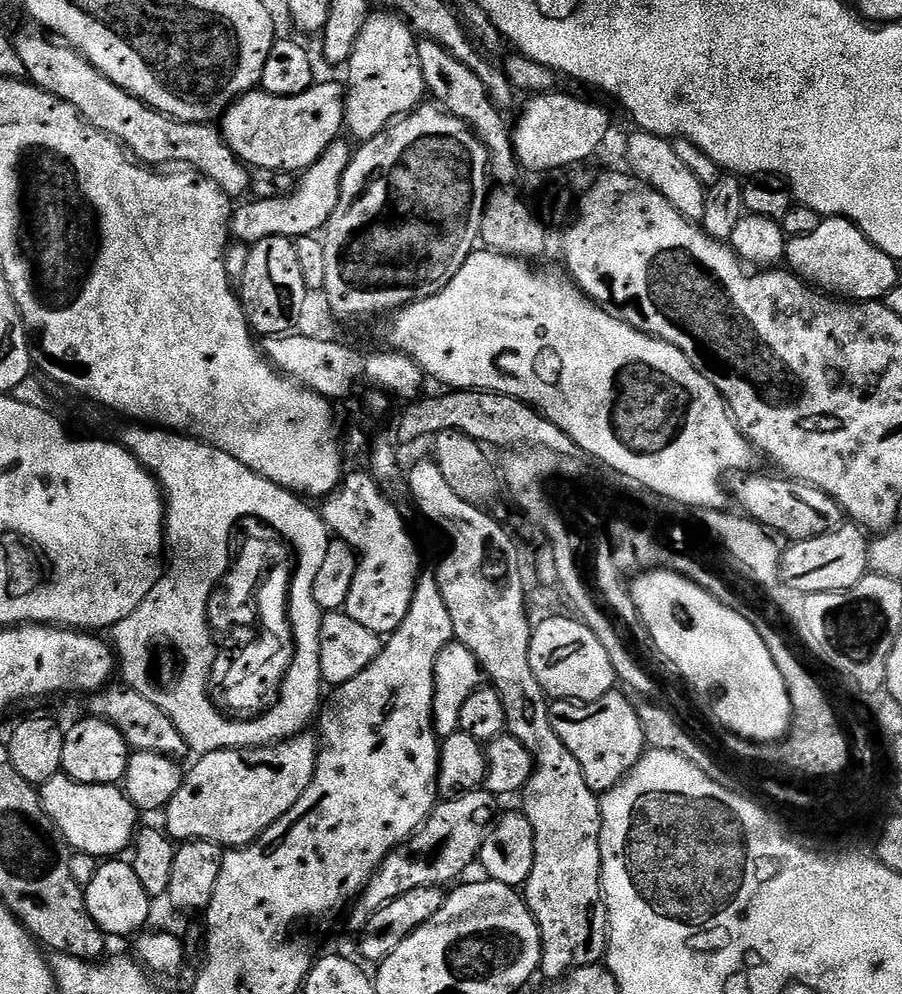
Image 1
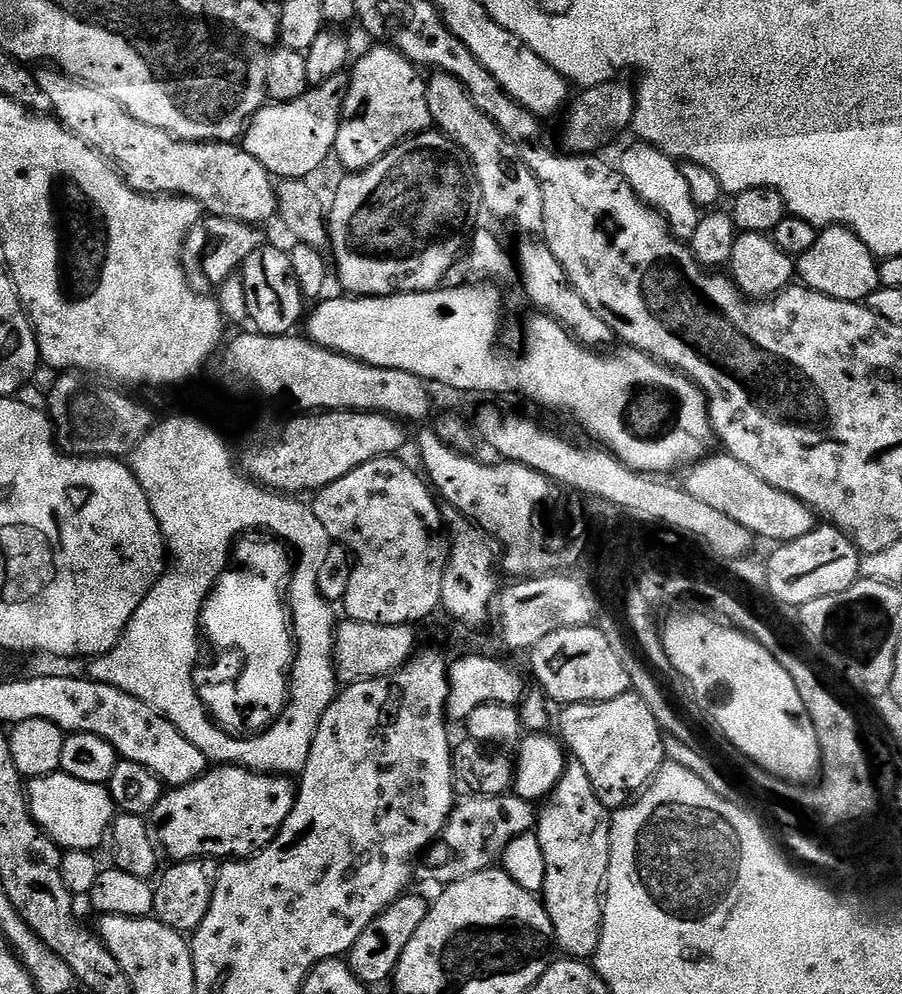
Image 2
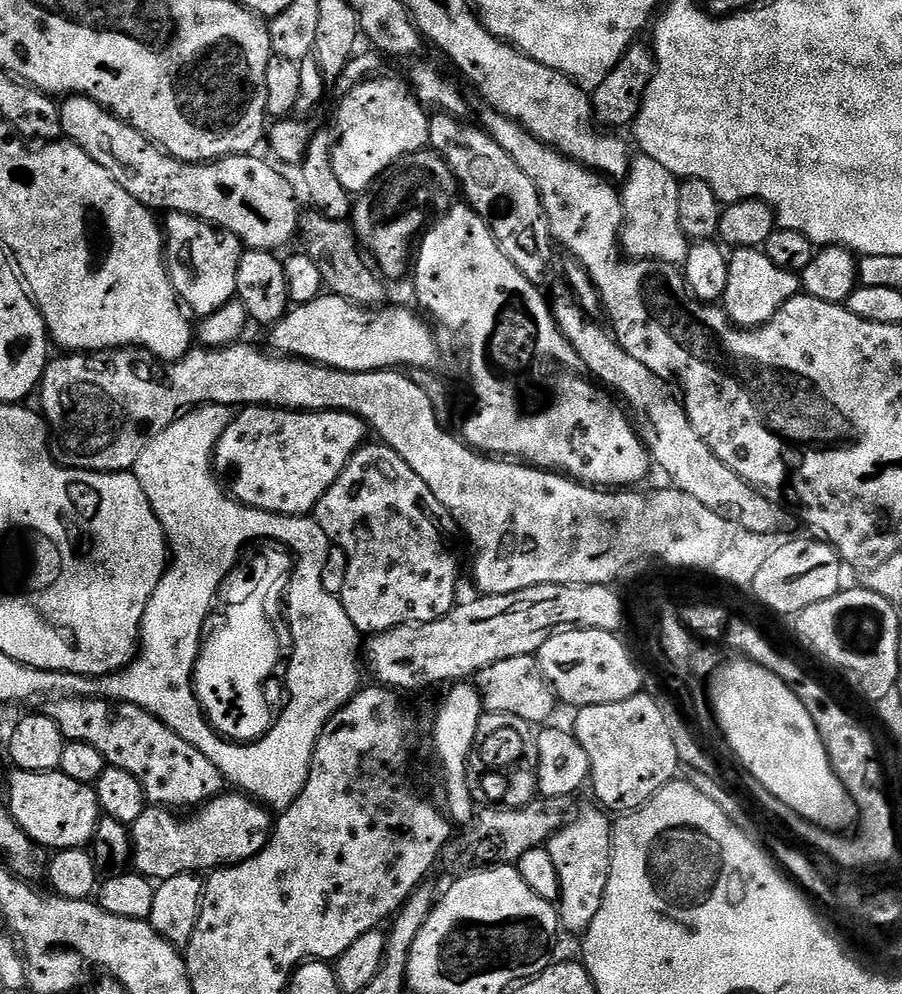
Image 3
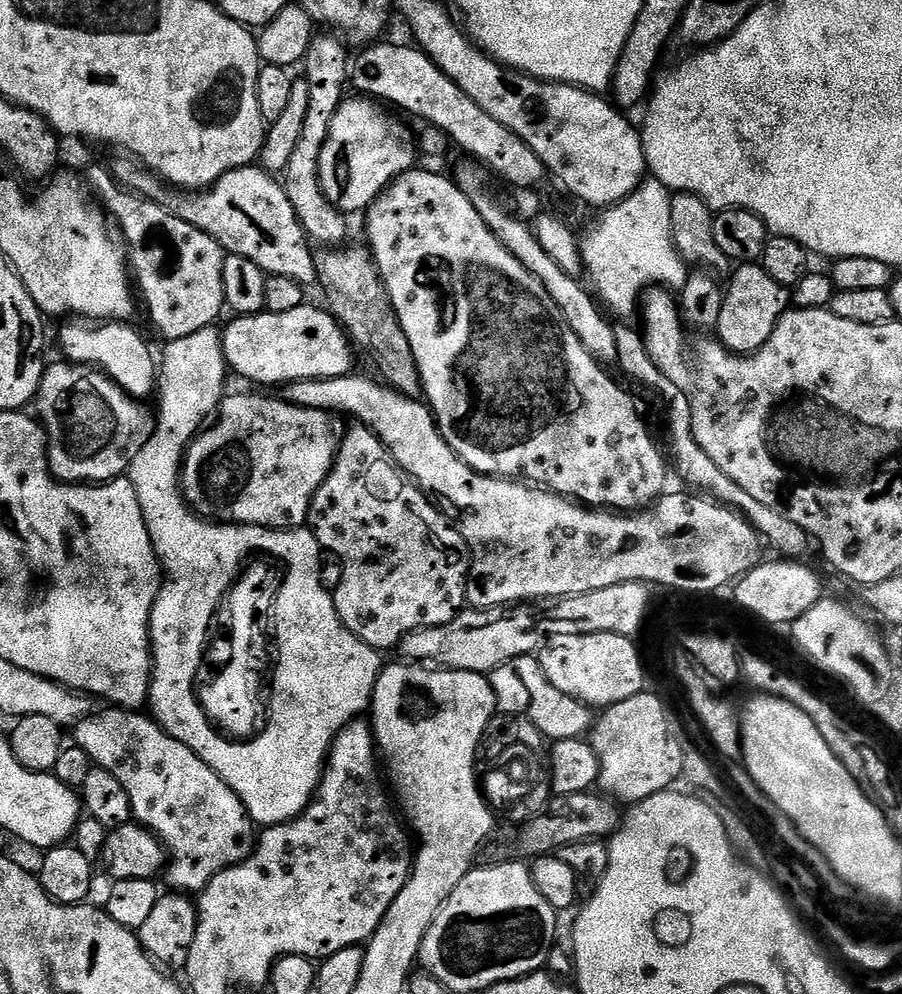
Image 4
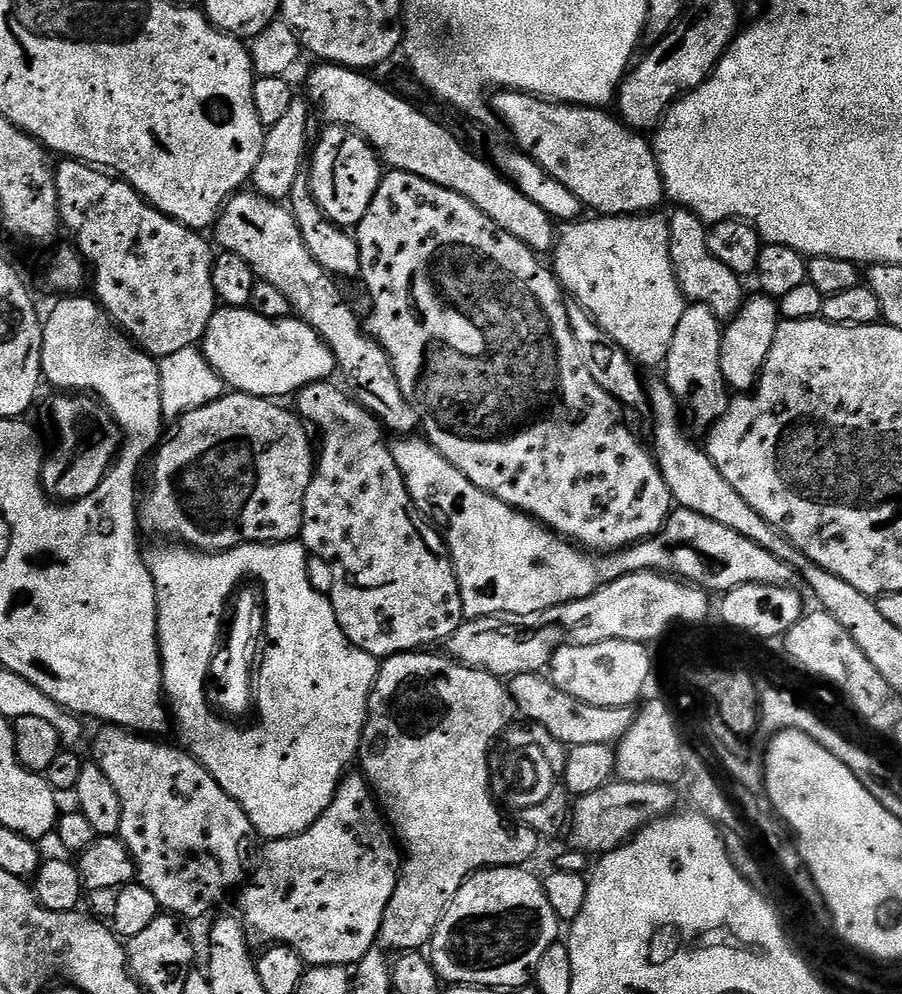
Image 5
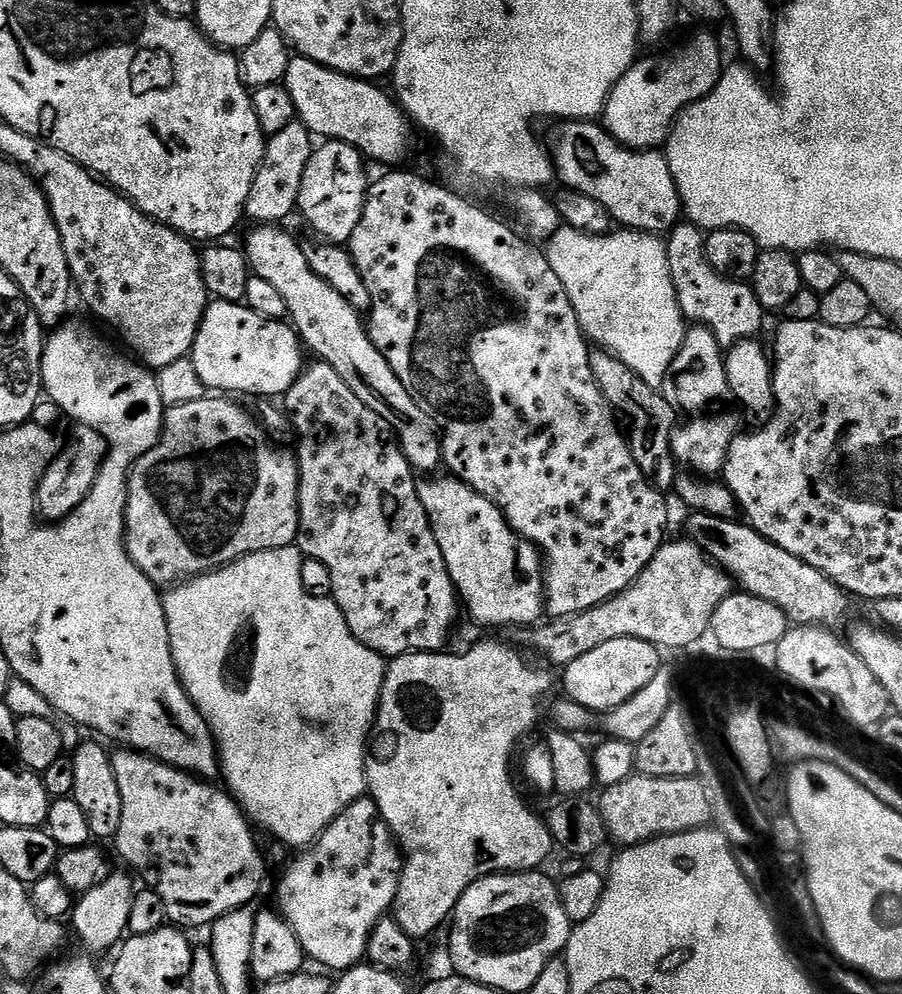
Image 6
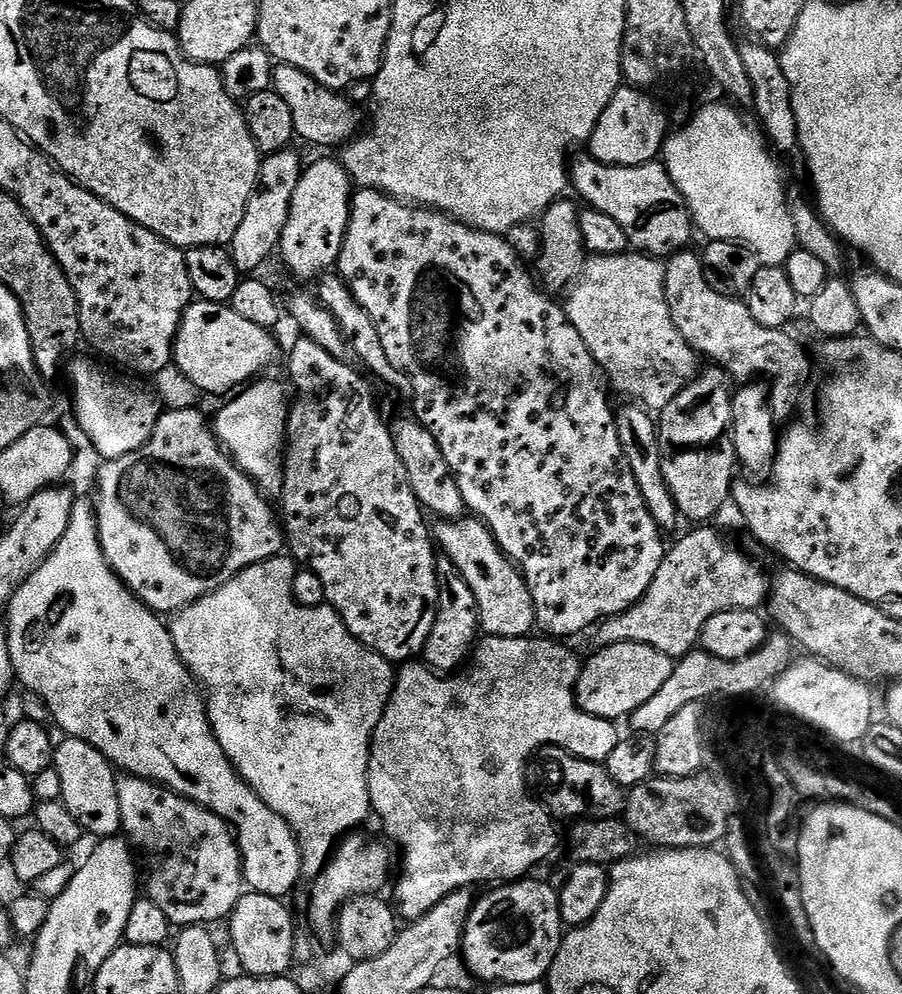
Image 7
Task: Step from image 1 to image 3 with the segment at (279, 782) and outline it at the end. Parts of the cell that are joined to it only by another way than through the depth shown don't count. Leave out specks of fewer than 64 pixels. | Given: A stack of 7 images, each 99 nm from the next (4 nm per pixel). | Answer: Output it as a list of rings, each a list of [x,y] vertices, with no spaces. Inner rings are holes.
[[[236,790],[225,791],[187,814],[148,806],[130,825],[130,864],[141,876],[153,882],[174,878],[183,872],[200,874],[203,868],[219,870],[257,856],[268,845],[273,824],[273,813],[265,805]]]

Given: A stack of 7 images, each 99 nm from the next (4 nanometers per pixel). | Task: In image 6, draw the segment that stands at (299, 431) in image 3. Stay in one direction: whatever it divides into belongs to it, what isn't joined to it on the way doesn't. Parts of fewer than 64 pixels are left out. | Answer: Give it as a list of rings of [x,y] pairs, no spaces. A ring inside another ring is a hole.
[[[208,394],[198,400],[191,400],[185,404],[173,404],[167,409],[164,418],[164,430],[160,434],[160,441],[155,444],[142,458],[134,461],[128,469],[128,497],[124,502],[124,549],[138,570],[146,578],[152,580],[157,586],[175,586],[193,576],[202,576],[206,572],[214,572],[224,568],[244,556],[266,550],[291,548],[296,543],[300,512],[298,511],[298,490],[300,488],[300,469],[296,457],[291,451],[283,452],[280,448],[271,448],[268,444],[256,444],[256,439],[262,433],[257,417],[252,416],[240,404],[235,404],[235,399],[220,398],[215,400],[215,395]]]

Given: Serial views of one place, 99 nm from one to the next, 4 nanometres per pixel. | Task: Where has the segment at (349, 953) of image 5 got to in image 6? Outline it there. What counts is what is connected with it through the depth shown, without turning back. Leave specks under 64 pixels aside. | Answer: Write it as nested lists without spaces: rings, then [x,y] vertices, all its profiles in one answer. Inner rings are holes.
[[[361,798],[334,818],[315,844],[293,856],[296,857],[289,862],[276,888],[275,911],[288,923],[290,930],[294,930],[309,961],[317,960],[322,967],[333,968],[336,974],[355,968],[365,959],[369,934],[374,926],[389,915],[400,885],[402,852],[396,837],[380,817],[376,803],[370,798]]]

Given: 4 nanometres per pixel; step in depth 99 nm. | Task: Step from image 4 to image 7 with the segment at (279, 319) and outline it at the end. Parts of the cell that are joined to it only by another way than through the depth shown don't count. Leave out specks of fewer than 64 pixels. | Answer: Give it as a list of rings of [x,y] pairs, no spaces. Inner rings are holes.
[[[197,299],[184,311],[174,345],[174,364],[201,393],[231,393],[267,373],[264,371],[275,362],[276,340],[272,335],[269,329],[242,318],[228,304]]]

